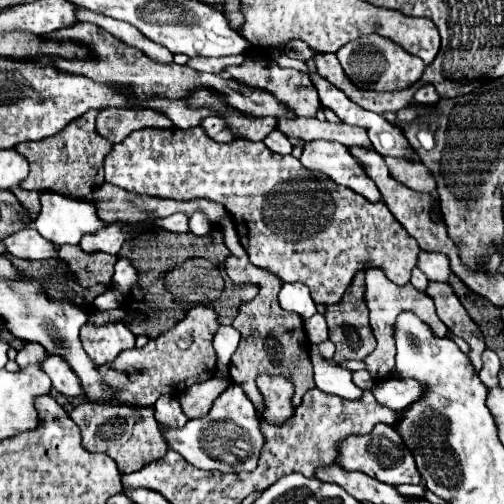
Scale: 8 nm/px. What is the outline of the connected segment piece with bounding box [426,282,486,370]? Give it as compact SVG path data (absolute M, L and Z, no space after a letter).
M428 282L426 294L434 300L438 318L448 326L448 330L460 338L464 338L470 344L470 360L476 370L482 368L480 354L486 350L484 338L480 328L474 324L474 320L468 316L466 308L460 304L458 296L452 292L452 288L446 282Z

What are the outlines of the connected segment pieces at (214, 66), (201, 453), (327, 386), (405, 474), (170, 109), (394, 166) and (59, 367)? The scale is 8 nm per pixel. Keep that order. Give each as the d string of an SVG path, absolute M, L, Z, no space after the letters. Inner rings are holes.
M228 56L228 58L190 58L188 60L188 66L194 68L194 70L200 70L200 72L212 72L212 74L218 74L222 72L226 66L230 64L242 64L244 62L244 56Z
M230 386L230 390L222 392L222 396L216 400L214 410L216 410L214 418L202 416L196 420L188 420L188 424L182 430L164 430L164 440L172 450L180 452L182 458L196 468L202 470L214 468L218 472L236 472L236 474L254 470L256 460L260 456L260 448L264 444L264 436L256 426L256 408L252 406L252 402L246 398L242 390ZM242 408L250 408L252 412L242 412Z
M312 346L312 350L310 350L310 358L314 364L316 388L320 388L322 392L328 392L328 394L338 394L346 400L362 398L362 390L350 380L352 372L348 368L342 368L338 364L322 358L322 354L318 352L316 346Z
M376 424L372 432L364 436L350 436L342 442L340 454L336 464L340 464L346 470L358 470L364 472L380 482L398 486L398 484L420 484L420 472L416 470L414 458L408 448L404 448L404 442L400 434L394 428L388 428L386 424Z
M154 98L154 100L148 100L148 102L142 102L142 104L136 104L138 108L152 108L152 110L158 110L158 112L164 112L172 124L176 128L194 128L198 126L206 116L212 116L214 112L212 110L206 110L206 108L188 108L184 100L162 100L162 98Z
M392 156L384 158L390 174L394 180L398 180L400 184L418 190L418 192L434 192L436 182L432 178L432 174L428 172L428 168L422 162L410 162L410 160L396 160Z
M50 356L46 362L42 362L42 370L50 376L52 386L66 398L76 398L82 394L80 378L70 370L70 364L66 364L62 356Z

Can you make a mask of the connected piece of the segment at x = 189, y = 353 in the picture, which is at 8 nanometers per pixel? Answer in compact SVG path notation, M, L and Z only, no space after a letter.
M194 306L186 314L182 322L178 322L168 332L158 338L148 340L142 348L132 348L128 352L120 352L120 356L112 364L102 364L100 376L106 384L116 388L116 396L120 402L152 406L164 394L180 394L188 386L206 382L216 372L216 354L212 348L212 336L218 330L216 312L210 306Z

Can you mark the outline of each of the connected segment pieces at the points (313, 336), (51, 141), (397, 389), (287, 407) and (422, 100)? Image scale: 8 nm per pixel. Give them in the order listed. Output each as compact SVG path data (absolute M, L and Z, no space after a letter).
M314 314L312 318L306 320L306 336L312 344L320 344L324 340L328 340L328 326L322 314Z
M100 110L86 112L84 116L72 120L72 124L64 126L64 130L56 136L38 142L16 144L16 152L20 152L30 164L30 174L20 186L28 190L54 190L68 196L84 198L88 196L88 192L104 184L104 156L112 150L112 144L96 132L98 114Z
M388 378L388 380L376 382L372 388L372 394L376 396L378 404L384 404L386 408L392 408L392 410L402 410L420 398L422 386L416 380Z
M262 374L256 378L256 384L264 396L264 418L270 422L284 422L288 416L292 416L292 394L294 394L294 386L284 378L284 376L270 376L270 374Z
M424 86L424 88L418 88L418 90L416 90L414 100L416 100L418 104L428 104L428 106L430 106L430 104L436 104L436 100L440 100L440 98L438 98L434 86Z

